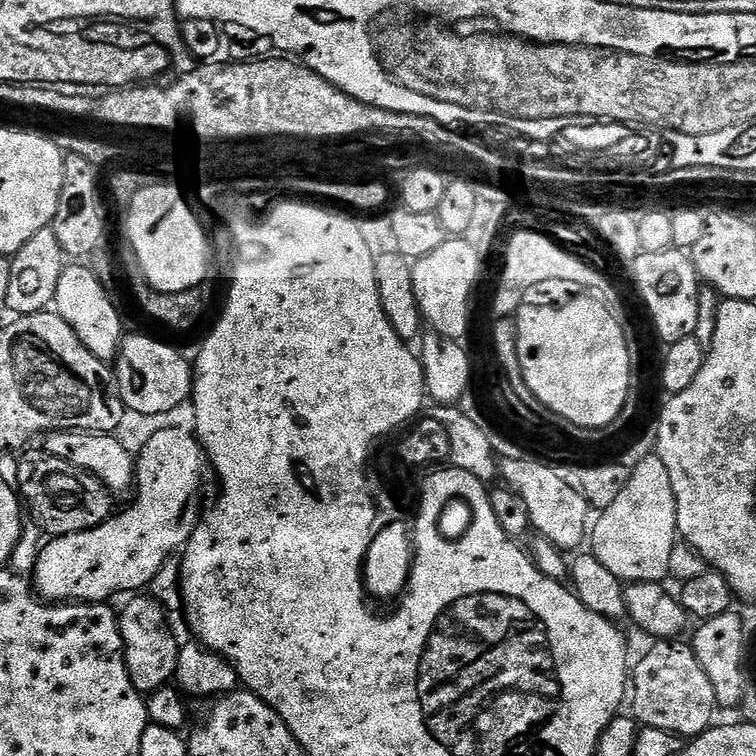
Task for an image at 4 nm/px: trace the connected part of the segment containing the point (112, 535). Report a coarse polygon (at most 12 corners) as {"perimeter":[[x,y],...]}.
{"perimeter":[[191,431],[136,456],[136,504],[40,549],[44,602],[136,594],[200,525]]}

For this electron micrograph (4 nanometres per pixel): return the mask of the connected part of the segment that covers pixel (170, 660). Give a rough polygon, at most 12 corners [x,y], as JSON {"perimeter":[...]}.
{"perimeter":[[133,595],[118,619],[142,694],[175,677],[180,644],[163,606]]}

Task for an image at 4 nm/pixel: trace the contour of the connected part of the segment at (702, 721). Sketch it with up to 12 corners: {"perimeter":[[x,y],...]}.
{"perimeter":[[653,643],[630,676],[641,725],[695,738],[714,686],[691,647]]}

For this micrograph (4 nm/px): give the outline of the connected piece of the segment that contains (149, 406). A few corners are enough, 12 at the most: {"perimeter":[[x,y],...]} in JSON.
{"perimeter":[[152,336],[114,361],[125,409],[164,416],[192,395],[194,364]]}

